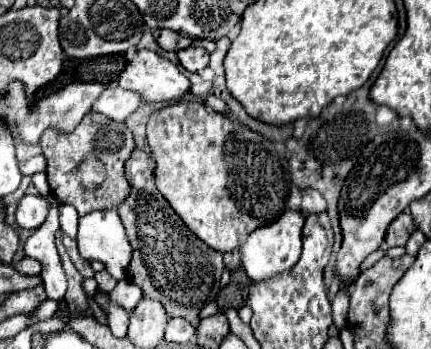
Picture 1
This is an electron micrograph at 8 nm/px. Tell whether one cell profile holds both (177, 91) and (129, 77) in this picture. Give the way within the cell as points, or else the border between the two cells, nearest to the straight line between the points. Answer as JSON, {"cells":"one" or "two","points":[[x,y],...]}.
{"cells":"one","points":[[153,80]]}

